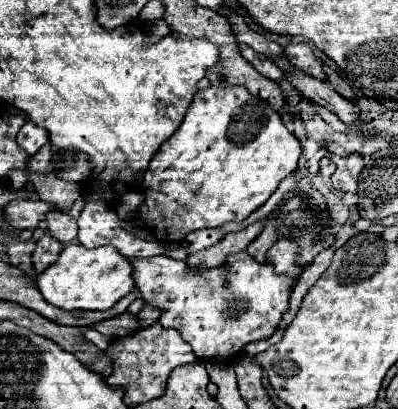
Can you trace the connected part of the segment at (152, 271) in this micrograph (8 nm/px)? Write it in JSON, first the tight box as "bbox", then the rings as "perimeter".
{"bbox":[130,252,292,362],"perimeter":[[[246,252],[232,254],[224,266],[206,272],[188,270],[186,262],[164,254],[132,258],[130,264],[142,300],[162,310],[160,324],[178,330],[200,360],[218,358],[224,362],[224,358],[238,354],[244,344],[268,338],[288,310],[292,278],[274,274],[270,264],[258,264]]]}

